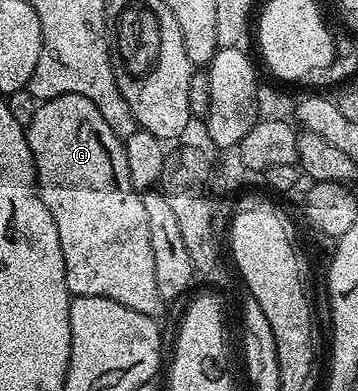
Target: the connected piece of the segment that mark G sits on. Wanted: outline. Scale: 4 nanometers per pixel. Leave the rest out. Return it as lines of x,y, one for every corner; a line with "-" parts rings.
61,95
57,99
49,99
34,106
35,114
31,122
26,122
25,132
27,146
31,157
35,161
35,175
39,197
49,207
49,215
53,215
53,223
57,227
57,239
61,239
61,255
65,259
65,283
72,297
104,297
113,299
113,303
122,303
124,307
133,307
133,311
141,311
141,315
149,315
156,319
162,318
165,303
161,299
161,291
157,291
157,278
153,271
153,243
149,243
149,219
145,216
145,203
140,190
133,187
129,179
129,163
125,163
123,141
101,119
101,111
89,100
81,95

